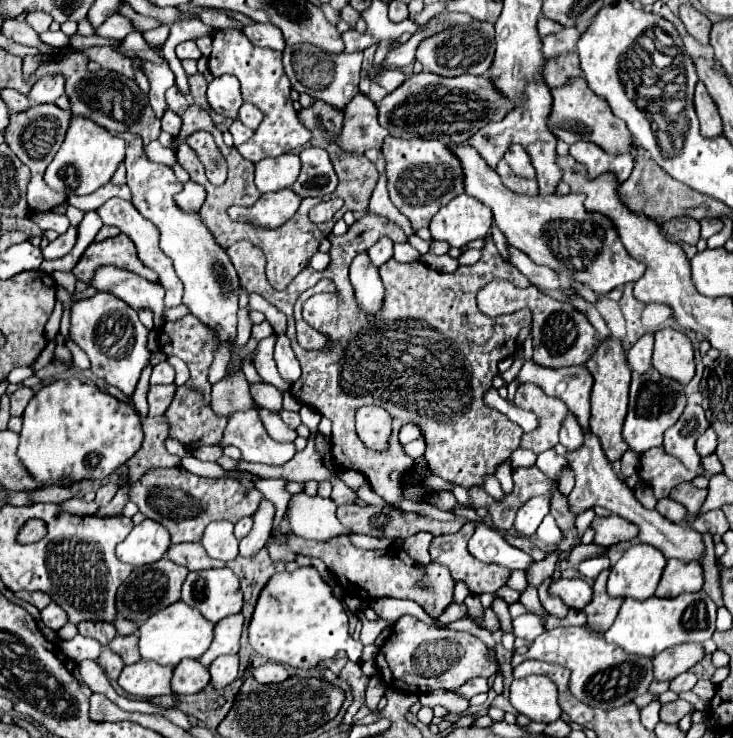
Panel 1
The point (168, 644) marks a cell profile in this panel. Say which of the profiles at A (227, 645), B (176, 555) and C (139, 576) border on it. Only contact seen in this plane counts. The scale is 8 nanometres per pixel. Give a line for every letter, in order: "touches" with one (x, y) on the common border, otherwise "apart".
A: touches (211, 640)
B: apart
C: touches (158, 611)

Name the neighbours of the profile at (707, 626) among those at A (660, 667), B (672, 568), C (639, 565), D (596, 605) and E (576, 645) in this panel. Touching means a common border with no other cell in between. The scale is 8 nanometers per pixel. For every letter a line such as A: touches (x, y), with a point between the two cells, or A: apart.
A: touches (676, 646)
B: touches (677, 595)
C: touches (639, 600)
D: touches (615, 619)
E: touches (624, 650)

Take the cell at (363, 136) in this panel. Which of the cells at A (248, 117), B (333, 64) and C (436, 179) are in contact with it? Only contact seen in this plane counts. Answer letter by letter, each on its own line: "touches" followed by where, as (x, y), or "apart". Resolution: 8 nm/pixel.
A: apart
B: touches (349, 101)
C: touches (383, 141)

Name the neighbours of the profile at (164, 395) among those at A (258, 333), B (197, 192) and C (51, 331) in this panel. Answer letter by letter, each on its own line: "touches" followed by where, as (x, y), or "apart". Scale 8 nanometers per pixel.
A: apart
B: apart
C: apart

